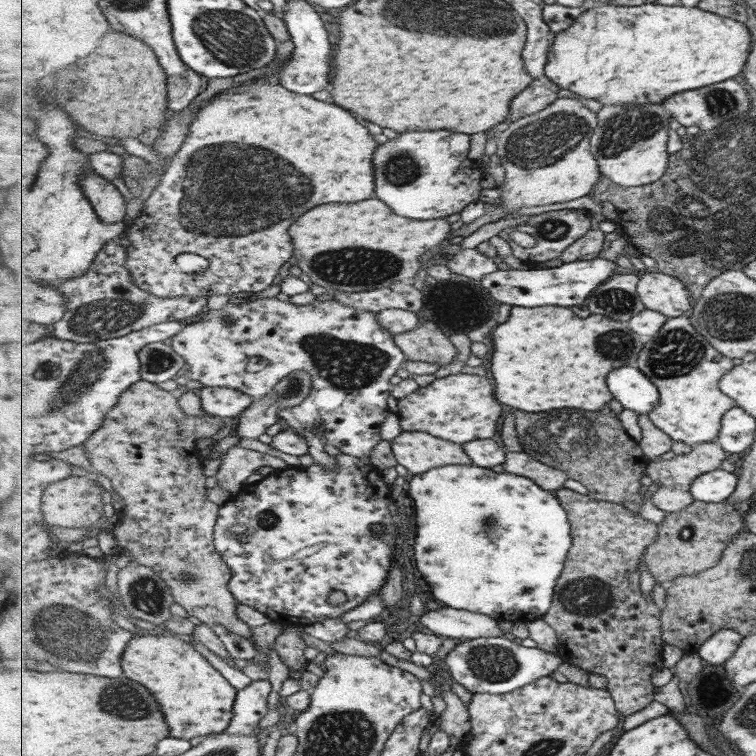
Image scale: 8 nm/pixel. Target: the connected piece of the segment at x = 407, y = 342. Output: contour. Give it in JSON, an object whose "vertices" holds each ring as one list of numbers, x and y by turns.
{"vertices":[[421,321,411,332,394,334,395,343,405,351,409,361,433,362,454,367,457,347,449,335,431,321]]}

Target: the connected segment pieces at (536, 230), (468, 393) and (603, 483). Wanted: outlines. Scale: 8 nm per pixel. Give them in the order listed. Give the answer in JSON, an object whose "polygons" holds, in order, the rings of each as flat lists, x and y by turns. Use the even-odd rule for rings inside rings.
{"polygons":[[[561,209,556,211,548,211,541,214,529,216,523,224,517,226,507,227,503,229,499,235,507,240,512,248,514,256,521,261,531,260,537,262,547,262,547,260,555,260,555,258,562,258,563,251,574,245,579,238,585,236,589,230,591,230,591,214,584,209,573,210,573,209],[513,230,519,230,532,235,536,242,535,246,531,248,523,248,511,240,511,232]],[[462,373,435,379,426,387,417,388,413,394,399,399,397,406,404,431,429,432,459,444,493,438,499,430,499,418,505,412,503,404,495,398,495,388,489,378]],[[605,406,599,412,587,412,587,410,551,410,543,414,527,414,521,410,515,410,517,416,516,429,519,430,519,440,523,444,523,452,532,457,563,470,569,474,569,478,582,483,589,491,589,496,597,501,615,502,625,506,633,512,639,512,644,496,641,496,641,478,646,475,647,468,652,461,640,446,625,432,621,420]]]}

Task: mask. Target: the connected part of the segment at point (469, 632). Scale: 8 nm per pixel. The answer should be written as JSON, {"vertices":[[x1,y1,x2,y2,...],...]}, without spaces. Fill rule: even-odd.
{"vertices":[[443,608,443,610,429,612,429,614,421,614,418,620,435,635,455,641,496,637,512,638,508,632,501,629,500,620,486,614,463,612,455,608]]}

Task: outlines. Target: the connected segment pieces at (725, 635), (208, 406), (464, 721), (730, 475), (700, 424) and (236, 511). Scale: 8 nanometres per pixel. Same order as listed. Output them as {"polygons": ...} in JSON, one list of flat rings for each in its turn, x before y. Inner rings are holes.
{"polygons":[[[723,628,703,644,699,656,713,666,725,666,725,662,739,650,744,638,735,628]],[[203,386,197,391,203,401,203,409,210,416,235,418,245,412,255,398,235,389,210,388]],[[453,689,443,690,441,698,443,698,446,708,439,717,439,728,461,741,465,740,472,728,468,705,458,694,453,692]],[[717,469,697,478,691,484,695,500,707,503,726,502,738,488,739,471]],[[690,313,683,317,670,318,654,337,646,339,643,354,639,356,639,368,653,380,661,394,661,402,653,412,649,412,655,426,666,432,674,441,686,442,694,446,716,441,723,428,721,422,725,412,738,406,735,399,725,394,719,387,721,378,724,378,729,370,733,370,736,364,736,360,721,354,705,338,705,335,693,326]],[[343,453,337,455,336,458,337,467,335,468,325,468,325,465,316,462,308,467,287,466,284,469,277,469,261,480,261,482,252,485,245,484,235,497,231,497,222,505,218,526,216,526,215,530,216,548,218,548,217,552,221,554,223,560,227,562,234,572,234,578,230,581,230,590,238,603,254,608,270,618,271,621,286,625,305,626,315,624,315,622,323,622,327,618,342,617,346,612,361,606,363,602,367,602,371,596,380,594,381,588,388,582,391,570,394,568,393,554,397,550,399,530,397,530,397,524,395,524,391,508,389,508,391,506,389,504,391,502,391,487,389,487,391,484,383,479,382,470,378,470,364,459],[333,590,341,590,347,596,347,600,337,606,329,604,327,598,329,598,329,594]]]}

